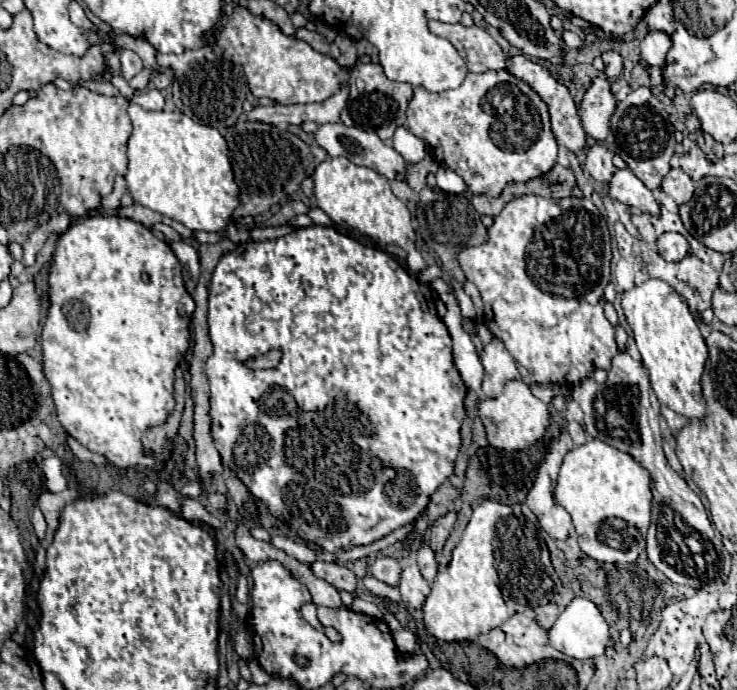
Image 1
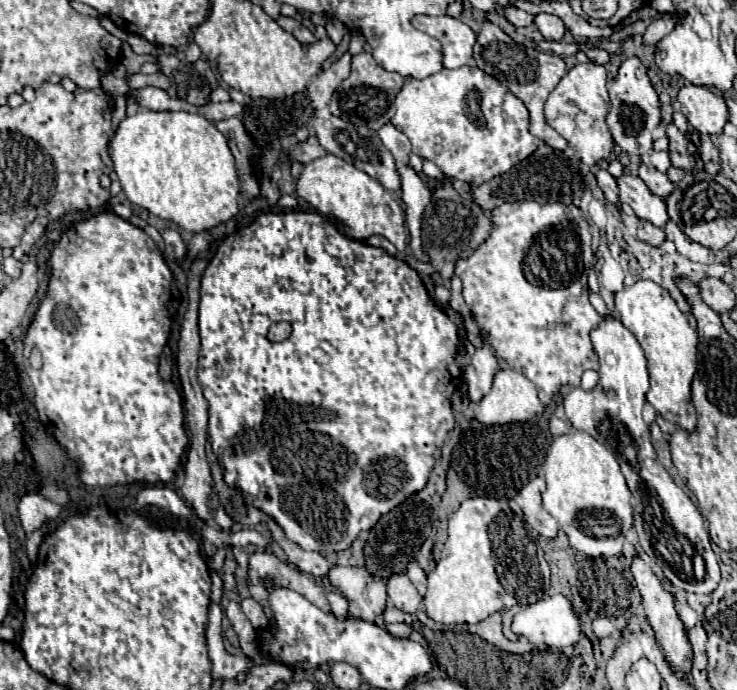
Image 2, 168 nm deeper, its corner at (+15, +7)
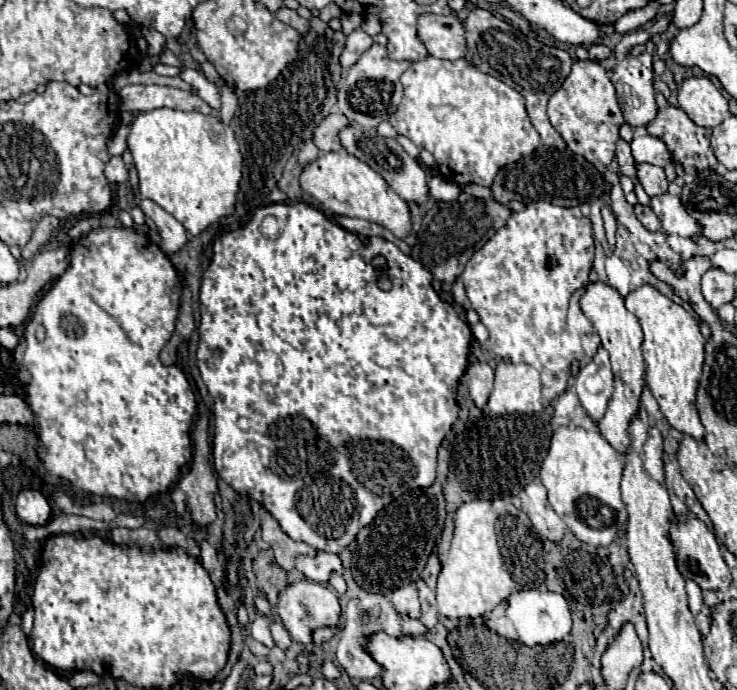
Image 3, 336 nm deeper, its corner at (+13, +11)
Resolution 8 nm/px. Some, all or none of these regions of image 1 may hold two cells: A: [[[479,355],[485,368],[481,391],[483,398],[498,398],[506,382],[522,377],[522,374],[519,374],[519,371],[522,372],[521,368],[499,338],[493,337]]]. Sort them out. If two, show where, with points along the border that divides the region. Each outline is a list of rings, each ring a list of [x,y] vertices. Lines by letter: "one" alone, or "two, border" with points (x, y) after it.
A: one

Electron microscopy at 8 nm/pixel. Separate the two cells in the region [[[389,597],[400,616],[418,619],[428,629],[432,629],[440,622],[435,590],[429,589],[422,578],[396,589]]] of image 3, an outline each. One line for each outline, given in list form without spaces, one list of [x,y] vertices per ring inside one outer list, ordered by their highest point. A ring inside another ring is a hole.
[[[422,578],[415,582],[418,588],[419,600],[421,601],[420,621],[428,629],[432,629],[440,622],[439,611],[436,602],[435,590],[429,589]]]
[[[415,583],[396,589],[389,595],[391,604],[400,613],[400,616],[408,616],[411,619],[420,619],[421,601],[418,588]]]

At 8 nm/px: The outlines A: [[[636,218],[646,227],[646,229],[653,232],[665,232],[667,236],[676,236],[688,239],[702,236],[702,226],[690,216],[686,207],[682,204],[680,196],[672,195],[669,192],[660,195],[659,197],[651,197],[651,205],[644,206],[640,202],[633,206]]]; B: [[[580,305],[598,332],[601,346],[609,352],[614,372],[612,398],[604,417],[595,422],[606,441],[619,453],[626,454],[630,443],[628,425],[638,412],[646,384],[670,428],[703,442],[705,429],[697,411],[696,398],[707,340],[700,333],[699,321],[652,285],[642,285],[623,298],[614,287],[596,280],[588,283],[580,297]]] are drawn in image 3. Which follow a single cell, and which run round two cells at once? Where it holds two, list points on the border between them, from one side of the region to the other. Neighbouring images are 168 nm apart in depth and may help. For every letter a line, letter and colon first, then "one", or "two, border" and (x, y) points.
A: two, border (649, 206), (660, 221), (663, 231)
B: two, border (625, 298), (625, 307), (637, 319), (641, 329), (640, 350), (645, 363), (645, 383)

